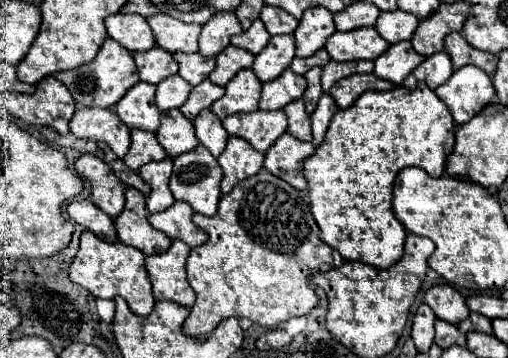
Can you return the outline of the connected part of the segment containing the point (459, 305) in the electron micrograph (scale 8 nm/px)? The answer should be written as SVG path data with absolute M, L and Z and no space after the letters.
M435 285L425 293L425 303L433 309L433 313L451 323L457 325L461 319L469 315L469 309L465 305L465 299L459 291L455 291L451 285Z

